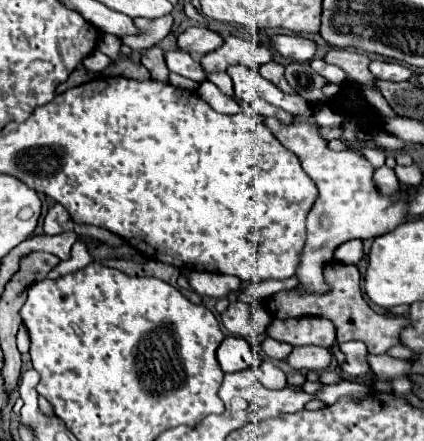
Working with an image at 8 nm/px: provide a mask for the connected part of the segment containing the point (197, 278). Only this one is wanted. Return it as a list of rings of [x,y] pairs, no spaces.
[[[181,270],[188,277],[190,287],[197,294],[223,298],[231,292],[237,292],[241,288],[241,278],[237,276],[225,276],[225,274],[205,274],[197,270]]]

